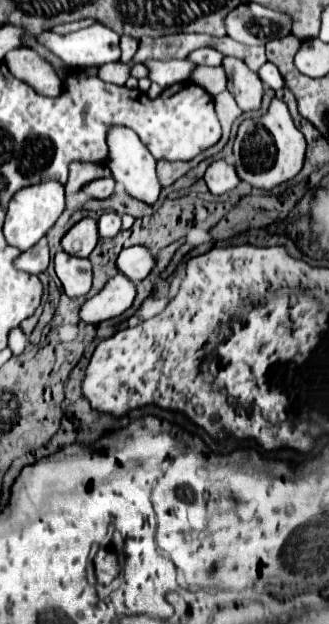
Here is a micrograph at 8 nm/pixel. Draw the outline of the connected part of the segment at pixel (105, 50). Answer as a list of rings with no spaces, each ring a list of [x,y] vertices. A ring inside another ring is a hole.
[[[99,22],[67,36],[45,32],[41,34],[41,44],[73,68],[85,64],[101,66],[107,62],[117,62],[121,56],[119,36]]]

